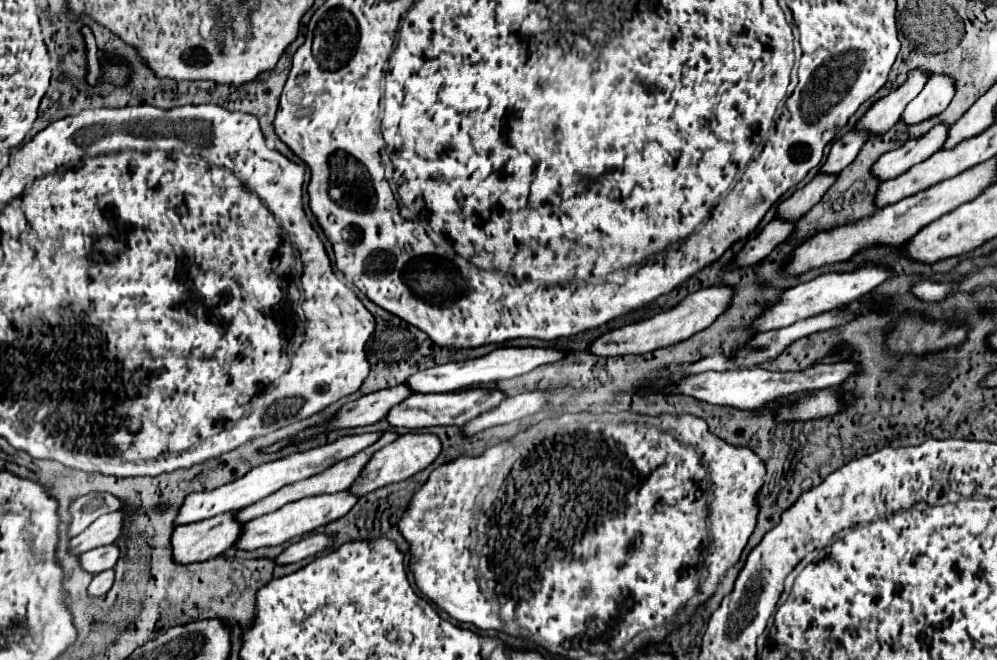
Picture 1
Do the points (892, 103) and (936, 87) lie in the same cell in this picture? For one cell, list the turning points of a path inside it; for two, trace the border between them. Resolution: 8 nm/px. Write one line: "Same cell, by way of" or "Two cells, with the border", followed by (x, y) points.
Two cells, with the border (902, 119), (907, 104), (923, 90), (932, 75)

